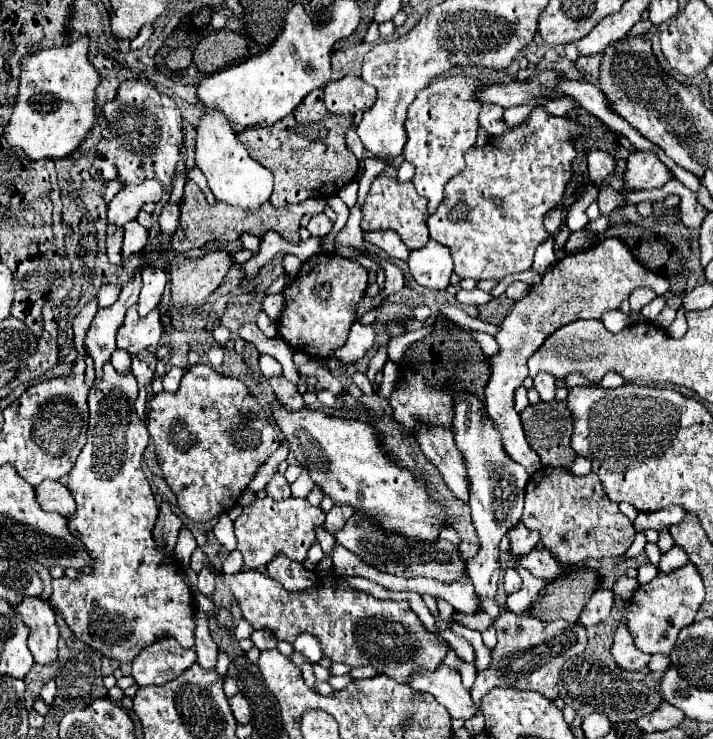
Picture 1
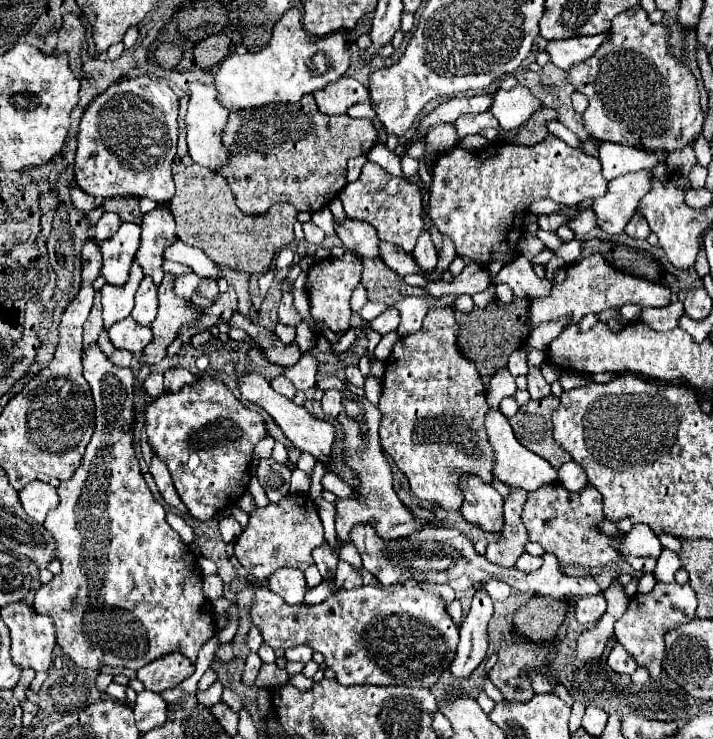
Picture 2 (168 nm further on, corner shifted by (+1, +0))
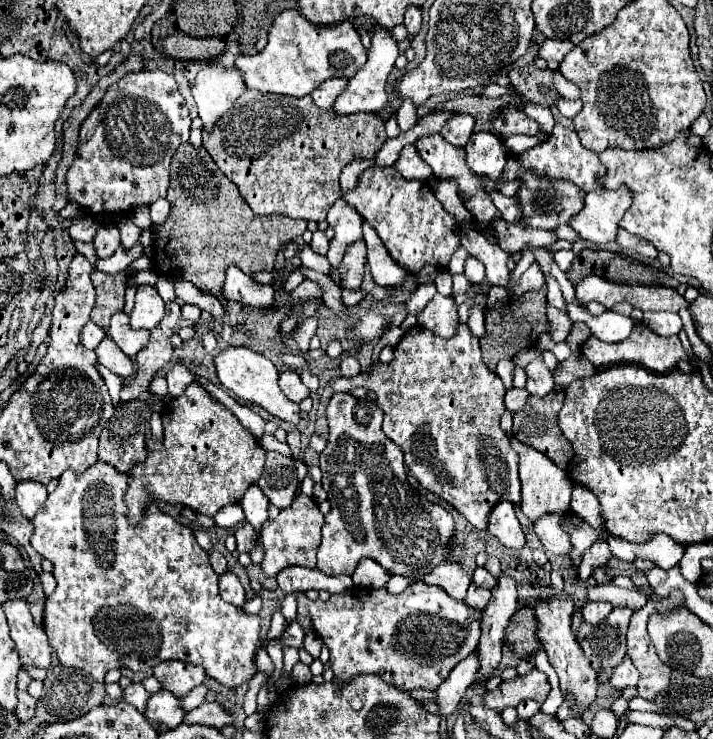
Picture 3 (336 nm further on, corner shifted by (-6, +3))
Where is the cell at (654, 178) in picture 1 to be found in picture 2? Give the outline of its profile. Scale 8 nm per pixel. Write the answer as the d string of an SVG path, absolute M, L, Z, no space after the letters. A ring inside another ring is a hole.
M636 171L612 179L608 183L608 193L592 203L596 227L604 229L608 235L622 233L638 201L646 195L646 189L650 189L650 177L650 171Z

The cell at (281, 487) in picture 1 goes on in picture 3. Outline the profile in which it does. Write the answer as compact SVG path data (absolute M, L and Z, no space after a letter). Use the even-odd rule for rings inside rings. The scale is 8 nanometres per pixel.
M267 452L267 462L259 486L277 508L287 508L297 492L297 470L291 458L279 452Z

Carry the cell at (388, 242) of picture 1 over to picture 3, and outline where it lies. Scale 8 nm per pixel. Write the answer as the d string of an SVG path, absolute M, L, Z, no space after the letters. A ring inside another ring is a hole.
M339 198L327 212L327 222L335 230L335 235L330 241L326 257L332 268L338 268L345 250L349 244L363 238L363 218L349 206L343 198Z

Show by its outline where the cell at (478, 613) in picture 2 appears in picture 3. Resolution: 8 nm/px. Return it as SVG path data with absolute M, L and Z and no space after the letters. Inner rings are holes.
M477 650L469 658L461 660L461 664L457 664L455 670L451 670L449 678L435 690L437 702L441 706L441 714L443 716L453 714L467 688L475 682L477 682Z

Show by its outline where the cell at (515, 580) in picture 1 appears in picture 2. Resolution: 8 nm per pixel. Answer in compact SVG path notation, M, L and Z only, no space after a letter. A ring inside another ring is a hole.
M486 581L486 583L482 585L482 589L484 589L486 595L490 595L494 601L504 601L504 599L510 595L510 591L512 591L512 587L506 585L506 583L502 583L502 581Z

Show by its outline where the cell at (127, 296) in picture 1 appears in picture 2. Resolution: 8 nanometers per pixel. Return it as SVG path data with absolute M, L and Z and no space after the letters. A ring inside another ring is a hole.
M156 207L152 213L144 215L142 219L142 243L136 253L136 261L142 265L144 275L150 275L154 285L162 283L162 251L176 243L174 237L174 219L170 209Z

